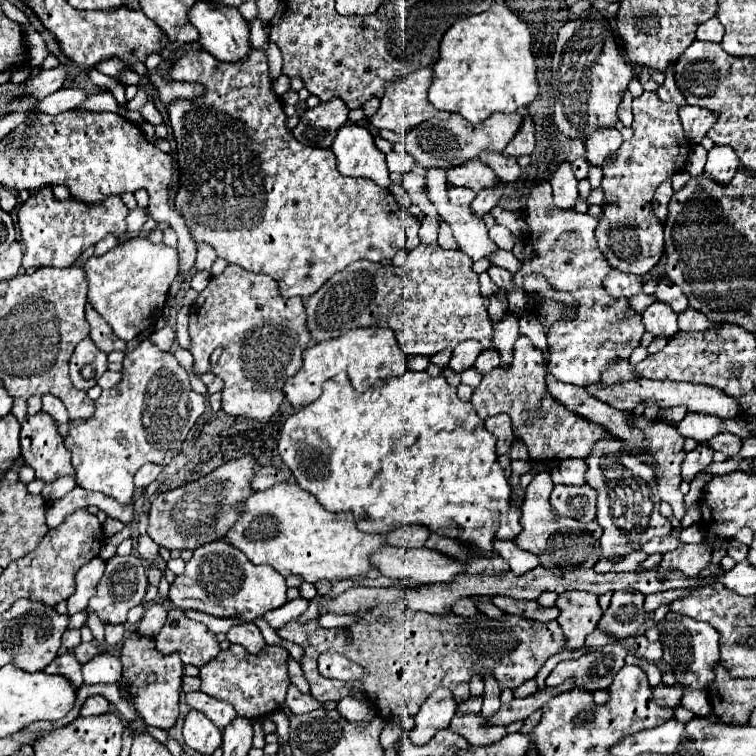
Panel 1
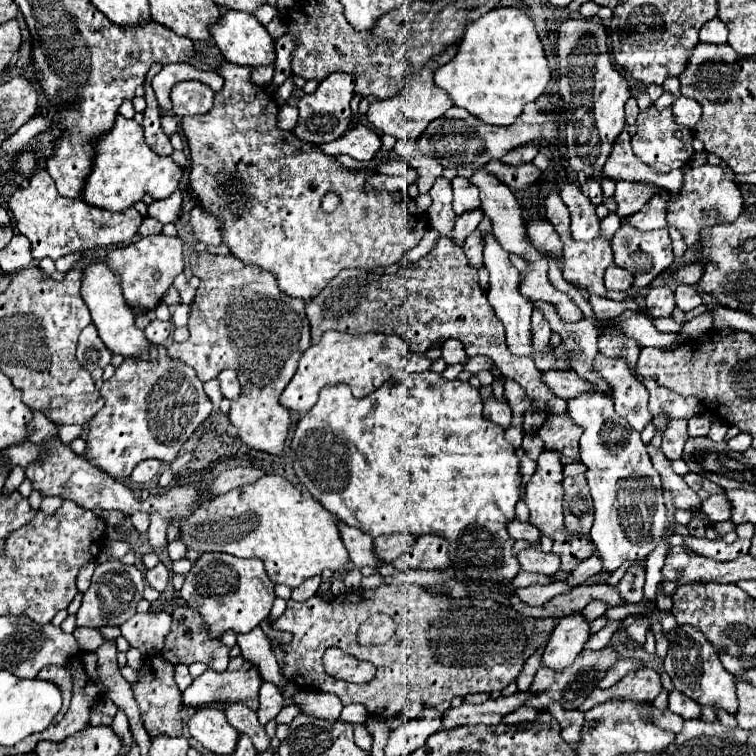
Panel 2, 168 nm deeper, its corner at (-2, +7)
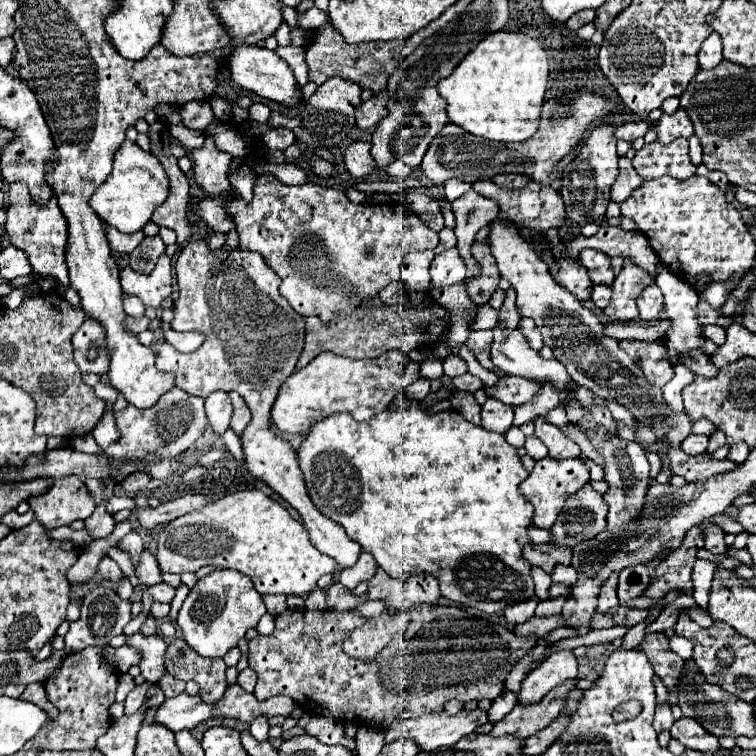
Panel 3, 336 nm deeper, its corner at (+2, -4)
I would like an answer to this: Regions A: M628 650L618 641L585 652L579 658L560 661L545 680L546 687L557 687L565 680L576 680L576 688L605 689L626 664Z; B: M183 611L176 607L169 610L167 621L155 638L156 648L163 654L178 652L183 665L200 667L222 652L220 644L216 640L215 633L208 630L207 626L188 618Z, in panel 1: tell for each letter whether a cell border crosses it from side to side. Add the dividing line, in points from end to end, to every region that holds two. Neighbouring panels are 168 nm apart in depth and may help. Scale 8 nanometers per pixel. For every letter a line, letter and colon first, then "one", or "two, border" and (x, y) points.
A: one
B: one

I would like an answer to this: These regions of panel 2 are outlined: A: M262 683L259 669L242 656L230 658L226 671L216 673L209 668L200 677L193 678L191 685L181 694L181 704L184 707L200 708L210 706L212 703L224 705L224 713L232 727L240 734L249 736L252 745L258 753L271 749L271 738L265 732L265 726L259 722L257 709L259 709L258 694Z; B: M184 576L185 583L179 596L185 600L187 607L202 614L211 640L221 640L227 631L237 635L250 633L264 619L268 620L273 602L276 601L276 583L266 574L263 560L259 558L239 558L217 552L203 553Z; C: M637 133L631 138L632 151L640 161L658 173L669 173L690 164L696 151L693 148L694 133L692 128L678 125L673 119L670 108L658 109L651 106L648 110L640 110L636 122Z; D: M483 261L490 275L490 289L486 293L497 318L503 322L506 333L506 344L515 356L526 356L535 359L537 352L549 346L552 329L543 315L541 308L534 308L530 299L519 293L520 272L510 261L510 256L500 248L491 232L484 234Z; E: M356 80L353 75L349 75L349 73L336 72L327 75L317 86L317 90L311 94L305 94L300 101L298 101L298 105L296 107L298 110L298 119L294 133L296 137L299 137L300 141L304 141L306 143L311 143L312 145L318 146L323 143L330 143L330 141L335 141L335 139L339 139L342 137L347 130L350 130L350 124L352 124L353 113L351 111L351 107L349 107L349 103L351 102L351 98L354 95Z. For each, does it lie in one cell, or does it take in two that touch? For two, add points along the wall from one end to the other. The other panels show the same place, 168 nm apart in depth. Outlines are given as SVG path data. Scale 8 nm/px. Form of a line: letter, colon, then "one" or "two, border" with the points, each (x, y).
A: two, border (223, 704), (241, 703), (255, 711)
B: one
C: one
D: two, border (533, 307), (530, 317), (531, 337), (532, 347), (537, 351)
E: one

